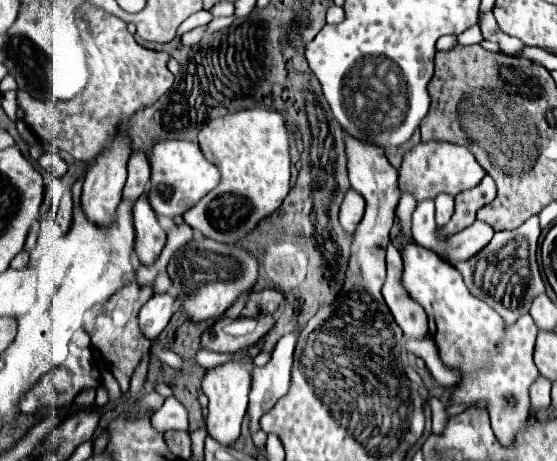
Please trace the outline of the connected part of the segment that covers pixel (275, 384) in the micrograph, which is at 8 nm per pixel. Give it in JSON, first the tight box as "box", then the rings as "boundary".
{"box":[249,333,297,433],"boundary":[[[289,333],[279,339],[275,351],[265,367],[253,369],[253,387],[249,397],[249,431],[257,433],[261,429],[259,421],[265,413],[269,413],[275,403],[289,391],[291,387],[291,363],[295,349],[297,333]]]}

